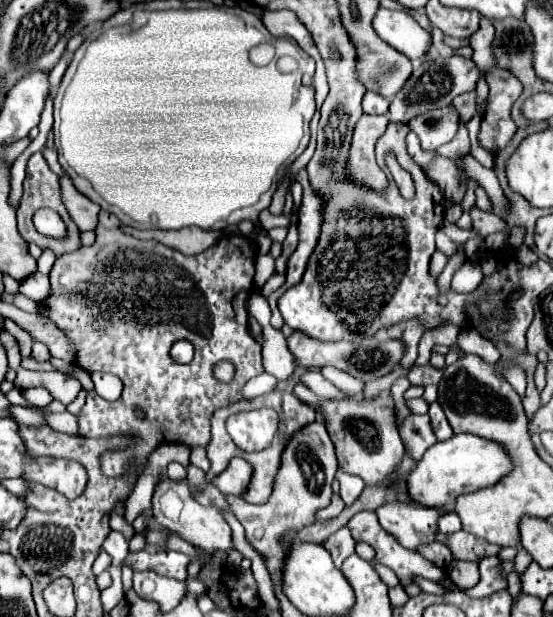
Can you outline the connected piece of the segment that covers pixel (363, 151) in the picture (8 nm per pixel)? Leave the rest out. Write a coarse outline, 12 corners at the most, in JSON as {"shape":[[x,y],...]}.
{"shape":[[364,114],[356,124],[348,166],[356,182],[384,190],[374,156],[386,116]]}

